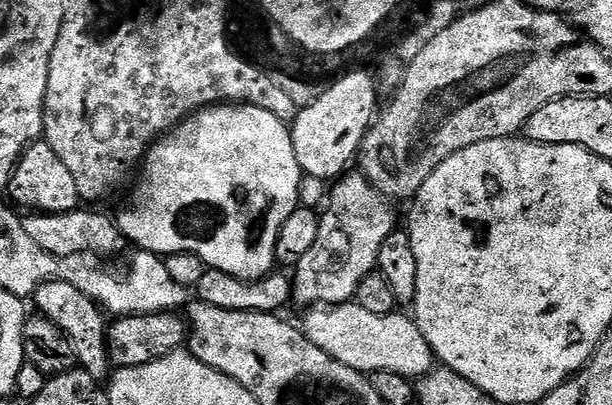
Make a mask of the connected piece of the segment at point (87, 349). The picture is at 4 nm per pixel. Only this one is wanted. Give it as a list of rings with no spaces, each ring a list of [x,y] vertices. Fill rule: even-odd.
[[[53,279],[44,285],[38,285],[34,294],[35,301],[40,308],[37,309],[39,316],[50,319],[50,323],[57,325],[76,346],[79,368],[85,369],[95,381],[103,382],[110,373],[110,360],[108,325],[100,306],[82,295],[82,291],[78,291],[78,287],[71,285],[67,279]]]

